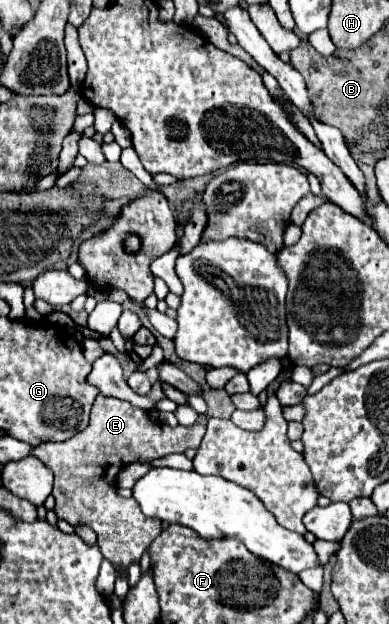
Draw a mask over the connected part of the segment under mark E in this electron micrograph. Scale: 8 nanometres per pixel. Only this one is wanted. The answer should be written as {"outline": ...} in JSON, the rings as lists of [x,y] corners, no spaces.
{"outline":[[[99,395],[93,403],[91,421],[85,431],[77,433],[69,441],[45,442],[35,447],[37,453],[33,455],[55,475],[53,497],[57,501],[57,517],[71,525],[89,525],[97,533],[97,545],[105,559],[109,559],[115,569],[125,571],[131,561],[141,559],[143,549],[161,533],[161,521],[145,517],[139,505],[133,505],[135,501],[123,499],[115,493],[115,477],[121,471],[121,463],[127,465],[133,461],[157,459],[169,453],[183,453],[189,447],[199,447],[207,419],[207,415],[199,415],[199,421],[191,427],[169,427],[151,421],[143,409],[137,409],[127,401]]]}

